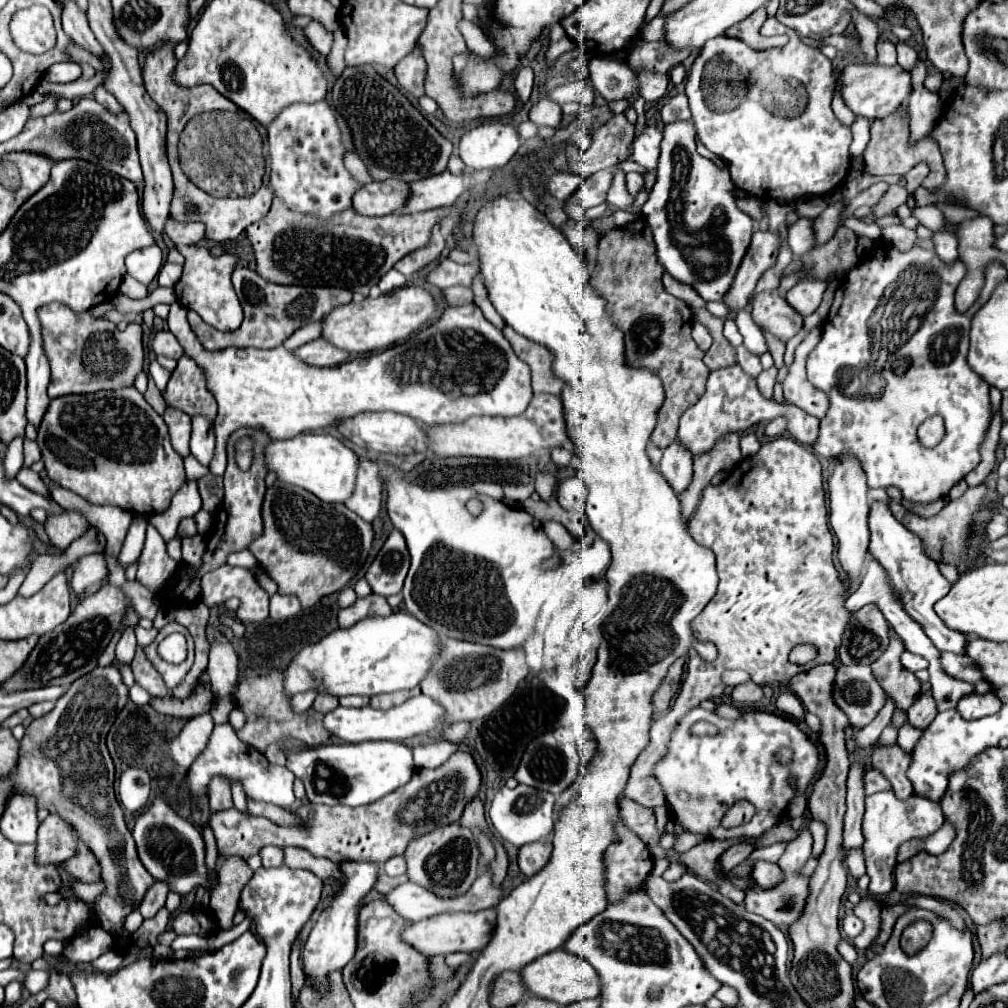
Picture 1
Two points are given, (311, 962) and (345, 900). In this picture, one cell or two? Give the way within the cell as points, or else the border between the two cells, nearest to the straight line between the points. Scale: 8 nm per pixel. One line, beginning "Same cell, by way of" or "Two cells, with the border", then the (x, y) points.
Same cell, by way of (314, 959)

